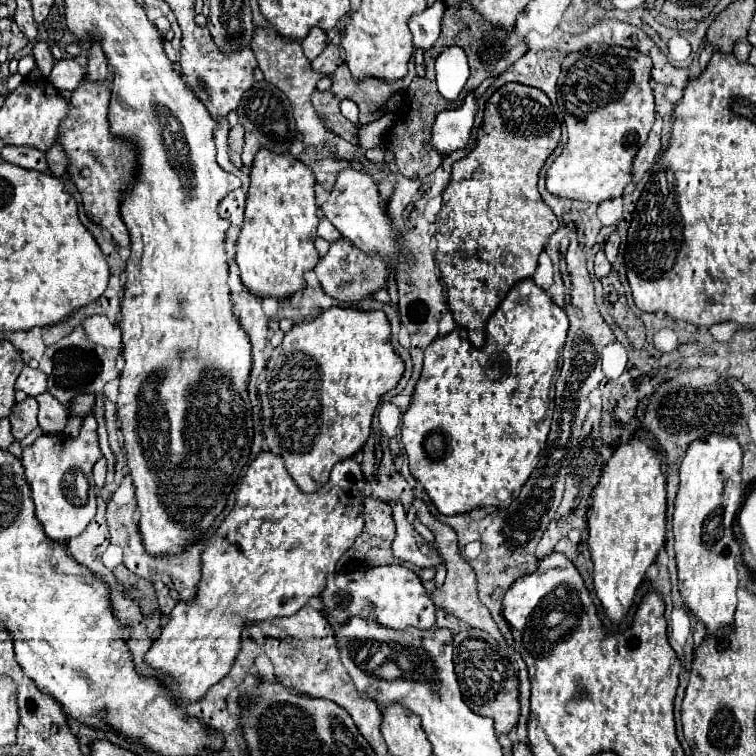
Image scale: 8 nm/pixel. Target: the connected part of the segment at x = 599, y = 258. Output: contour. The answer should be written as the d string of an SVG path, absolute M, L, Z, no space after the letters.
M599 250L597 256L595 256L595 276L597 276L597 278L603 278L603 276L609 274L609 270L611 270L611 264L609 264L609 260L605 258L605 252Z

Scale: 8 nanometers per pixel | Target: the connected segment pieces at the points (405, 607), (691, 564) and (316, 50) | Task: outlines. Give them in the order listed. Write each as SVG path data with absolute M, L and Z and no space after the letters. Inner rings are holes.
M377 566L355 572L333 572L327 576L327 586L321 592L325 614L337 624L345 624L353 614L361 614L369 604L375 608L375 620L385 628L431 628L435 624L435 606L427 596L417 574L405 566Z
M711 434L705 440L689 444L681 462L681 484L673 512L675 554L679 570L679 592L695 618L703 620L713 634L725 624L733 624L737 608L737 568L735 556L741 554L733 538L733 522L743 504L741 488L743 450L737 436Z
M311 28L309 34L305 36L305 40L301 42L303 52L309 60L317 58L325 50L325 44L327 44L327 34L321 28Z

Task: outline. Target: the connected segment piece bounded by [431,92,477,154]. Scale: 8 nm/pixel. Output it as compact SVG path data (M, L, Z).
M469 92L465 96L465 102L459 108L445 110L437 114L435 126L433 126L433 146L439 152L453 152L459 148L465 148L469 142L469 134L473 128L473 118L477 112L477 100L475 92Z

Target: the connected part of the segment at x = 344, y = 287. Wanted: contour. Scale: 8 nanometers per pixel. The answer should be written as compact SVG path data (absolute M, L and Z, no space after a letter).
M339 238L337 242L331 244L329 252L319 260L319 264L315 266L315 274L327 296L331 296L339 302L355 304L355 302L373 298L375 292L385 288L389 270L385 268L385 262L377 254L367 254L367 252L359 250L351 240Z

